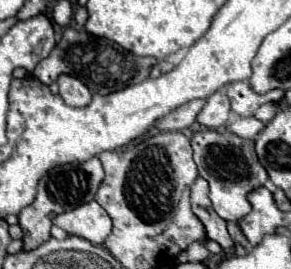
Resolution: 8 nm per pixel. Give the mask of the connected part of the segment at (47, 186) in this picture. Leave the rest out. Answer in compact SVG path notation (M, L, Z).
M92 157L92 159L78 163L78 165L60 165L52 171L48 171L38 183L38 195L36 195L34 203L24 207L18 213L24 251L34 251L36 247L40 247L42 243L46 243L50 239L52 219L58 213L64 213L72 207L80 207L84 203L90 203L94 199L94 193L98 191L98 185L102 183L102 177L104 177L104 169L102 169L98 157Z

